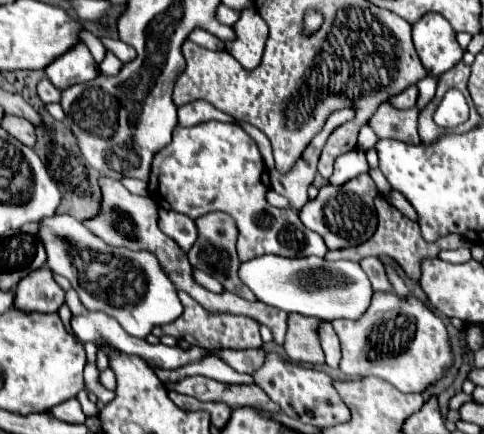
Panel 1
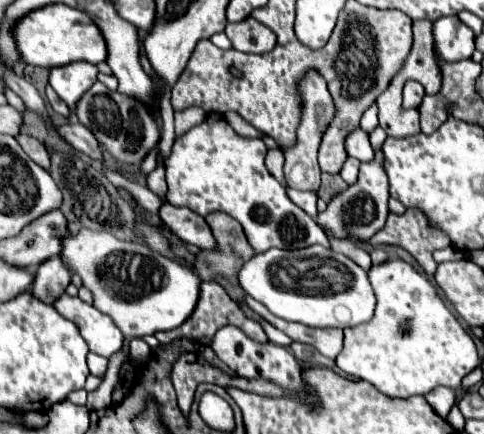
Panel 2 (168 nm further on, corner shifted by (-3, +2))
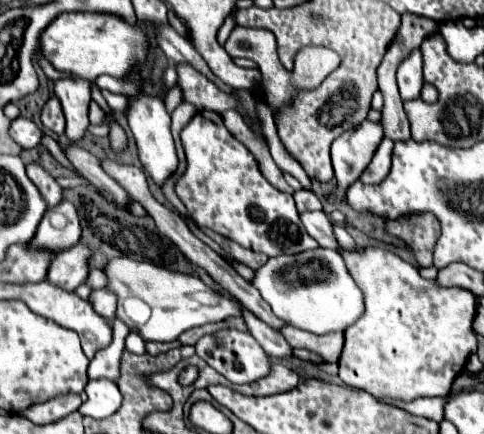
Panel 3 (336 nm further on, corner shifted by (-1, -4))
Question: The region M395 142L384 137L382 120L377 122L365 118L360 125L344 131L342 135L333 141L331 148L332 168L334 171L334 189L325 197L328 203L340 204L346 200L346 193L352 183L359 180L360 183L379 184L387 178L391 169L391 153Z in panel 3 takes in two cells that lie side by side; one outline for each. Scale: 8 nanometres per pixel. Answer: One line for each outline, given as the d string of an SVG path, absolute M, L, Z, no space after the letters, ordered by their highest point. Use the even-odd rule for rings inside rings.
M365 118L360 125L349 129L349 131L344 131L342 135L333 141L331 156L334 171L334 189L328 192L328 195L325 197L328 203L340 204L341 201L346 200L348 189L352 186L352 183L360 179L360 175L363 174L363 170L365 170L369 162L371 162L373 154L375 154L383 138L384 127L382 120L374 123Z
M387 137L381 140L381 144L377 147L375 154L369 165L360 175L359 182L366 184L379 184L383 179L387 178L387 174L391 169L391 153L395 146L395 142Z

